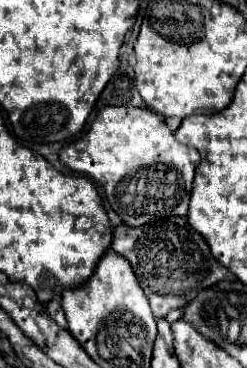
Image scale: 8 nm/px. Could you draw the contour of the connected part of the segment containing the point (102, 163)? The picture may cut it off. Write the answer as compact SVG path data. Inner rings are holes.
M106 106L100 110L98 118L92 122L86 134L60 150L60 162L70 170L90 176L94 182L98 182L104 188L112 210L122 218L124 224L144 226L154 220L186 214L192 180L198 168L196 164L200 164L200 154L196 148L180 144L166 122L154 110L134 106Z

